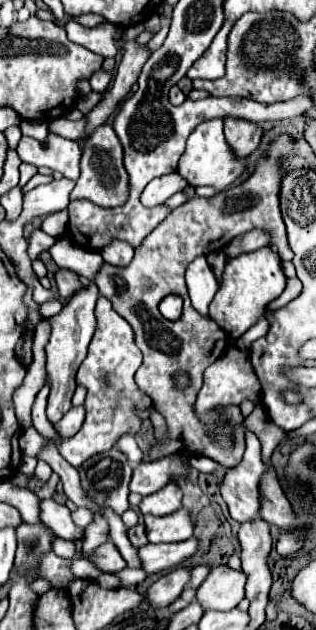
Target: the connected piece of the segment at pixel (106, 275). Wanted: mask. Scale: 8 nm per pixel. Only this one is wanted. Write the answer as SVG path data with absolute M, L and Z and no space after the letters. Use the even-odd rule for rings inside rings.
M287 133L277 135L269 143L267 153L257 159L255 171L249 175L247 181L223 193L217 193L209 199L207 197L189 199L187 203L171 211L143 239L143 243L135 249L133 261L127 267L113 267L109 263L103 263L95 275L99 293L107 297L113 303L113 309L121 317L125 317L125 321L133 327L137 347L143 353L143 365L139 367L135 375L135 383L143 393L147 393L153 399L153 407L165 417L167 427L169 427L167 441L157 443L151 449L151 453L145 457L147 461L155 461L173 453L187 453L187 455L205 455L223 467L235 467L243 459L247 429L241 426L245 418L239 406L217 408L232 428L234 444L231 448L215 445L209 439L203 425L199 425L199 419L193 413L195 395L203 383L203 371L227 351L229 343L225 341L227 339L225 331L217 327L215 321L201 317L191 307L187 285L185 285L185 269L195 257L209 255L211 251L223 249L225 243L253 229L261 229L271 237L269 245L277 249L283 261L293 259L293 253L287 245L287 233L285 233L285 225L283 225L281 209L279 209L279 185L283 177L289 173L287 169L281 167L281 163L285 157L293 155L293 149L295 149L293 135L287 135ZM169 293L181 295L185 299L183 315L177 321L163 319L157 309L161 299ZM179 371L191 377L191 387L185 387L185 389L175 387L173 375Z

